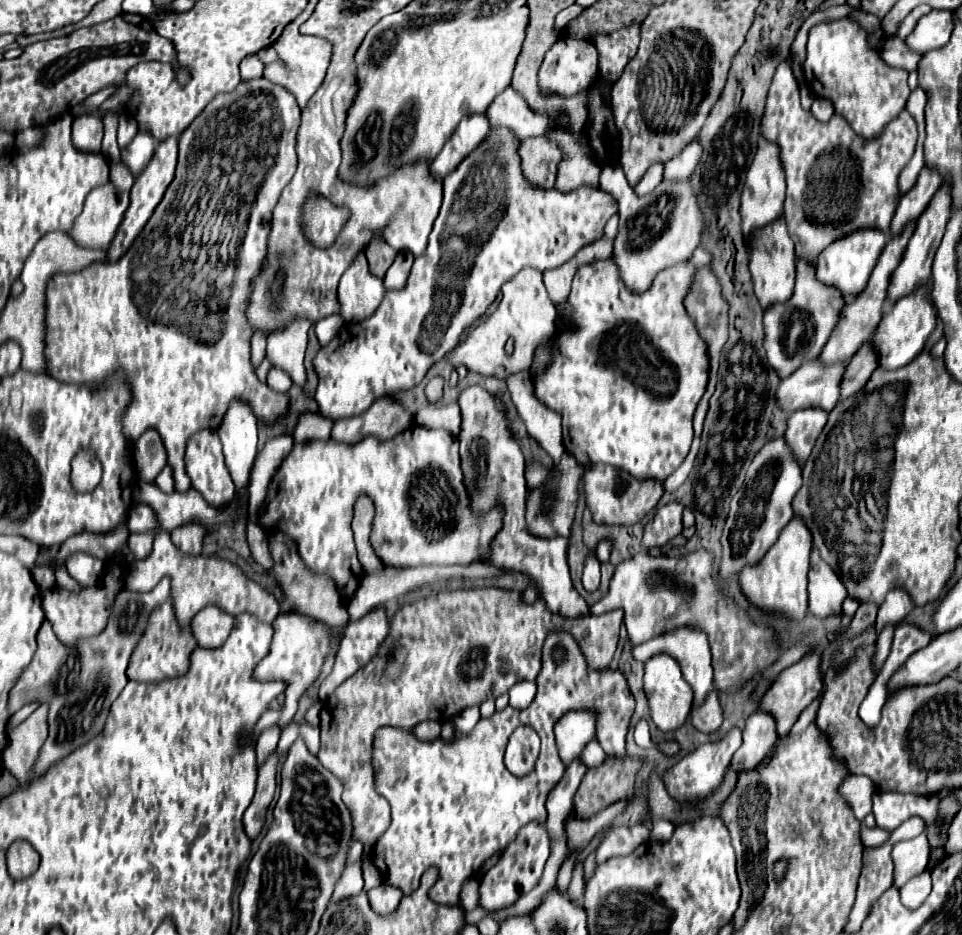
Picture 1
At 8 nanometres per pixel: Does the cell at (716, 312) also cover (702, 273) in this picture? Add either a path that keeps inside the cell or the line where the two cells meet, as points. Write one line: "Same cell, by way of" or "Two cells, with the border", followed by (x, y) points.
Same cell, by way of (711, 293)

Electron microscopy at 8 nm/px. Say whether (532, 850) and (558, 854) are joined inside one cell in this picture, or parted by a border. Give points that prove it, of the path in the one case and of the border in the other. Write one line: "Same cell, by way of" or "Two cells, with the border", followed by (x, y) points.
Two cells, with the border (492, 913), (498, 913), (498, 911), (513, 906), (521, 896), (528, 894), (538, 884), (543, 875), (546, 861), (550, 856), (550, 838), (545, 825)

